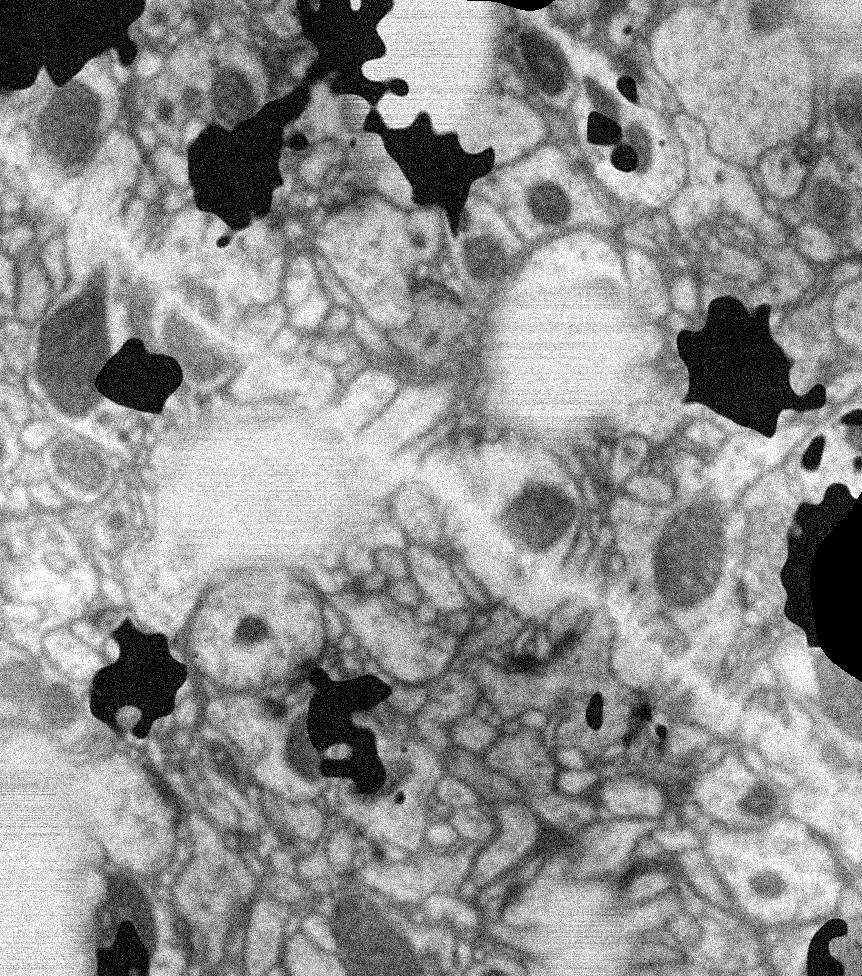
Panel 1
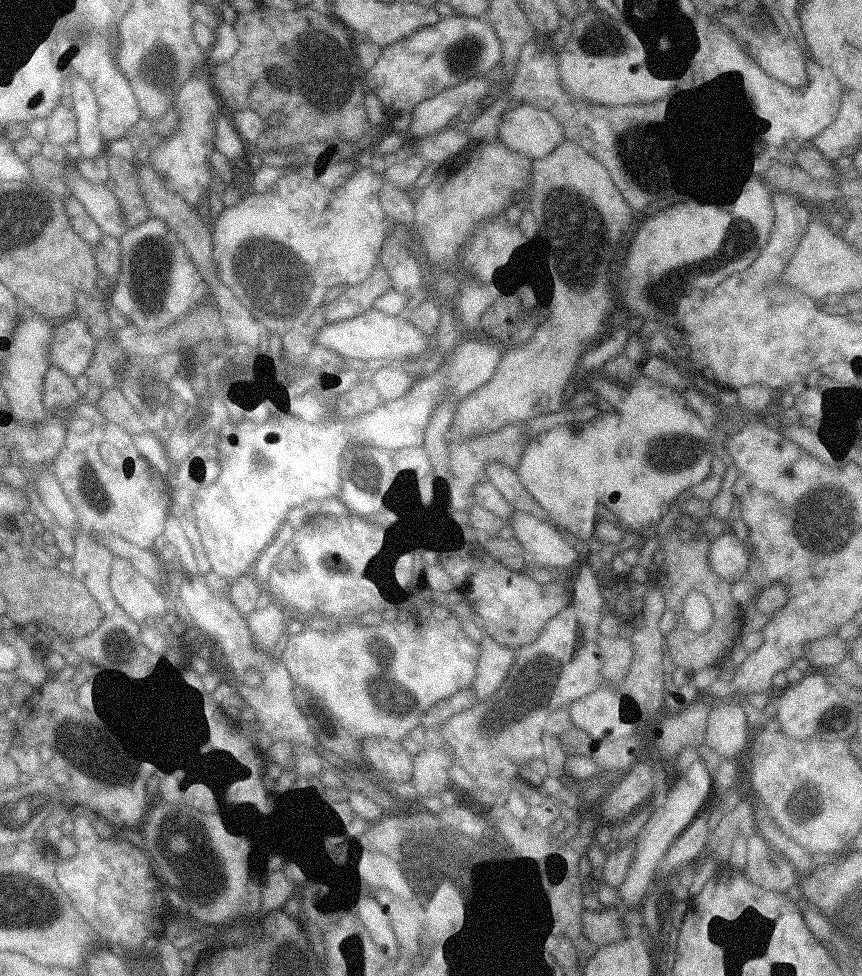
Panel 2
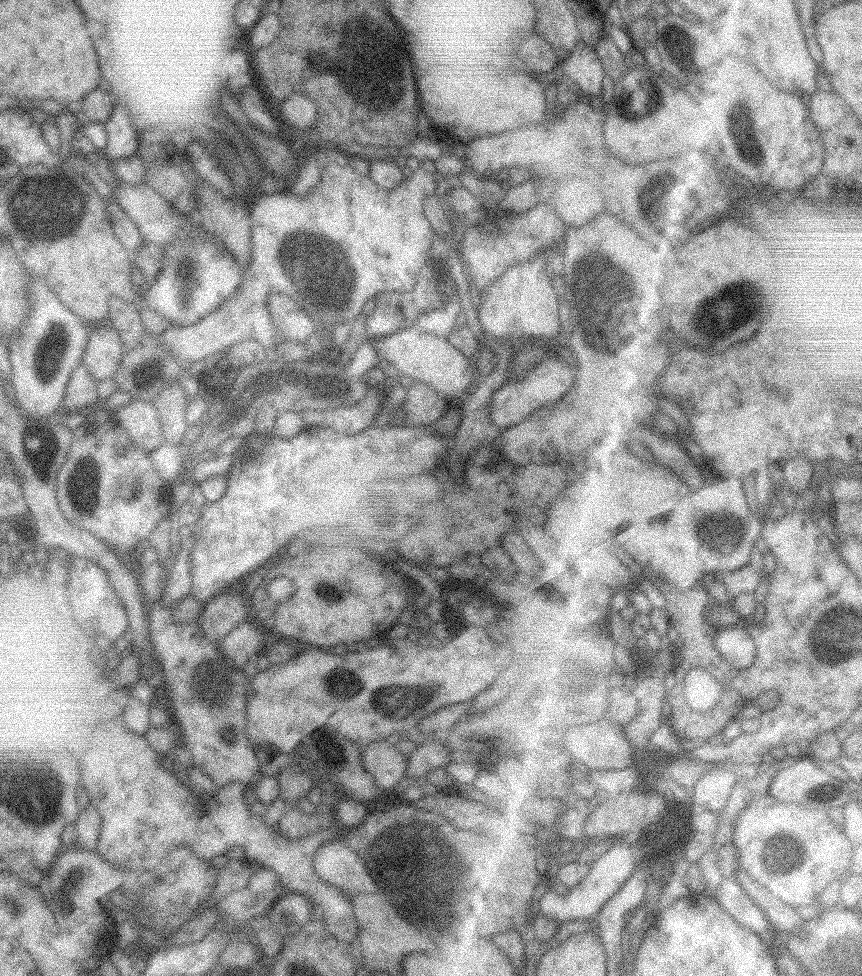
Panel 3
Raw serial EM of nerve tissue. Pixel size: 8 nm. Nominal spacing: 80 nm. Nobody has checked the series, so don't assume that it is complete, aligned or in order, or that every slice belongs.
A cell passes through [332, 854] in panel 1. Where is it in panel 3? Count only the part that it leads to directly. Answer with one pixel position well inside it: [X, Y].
[428, 757]

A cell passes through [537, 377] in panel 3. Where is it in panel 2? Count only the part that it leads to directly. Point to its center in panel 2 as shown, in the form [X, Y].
[263, 468]

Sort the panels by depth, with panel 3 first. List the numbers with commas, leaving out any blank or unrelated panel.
3, 2, 1

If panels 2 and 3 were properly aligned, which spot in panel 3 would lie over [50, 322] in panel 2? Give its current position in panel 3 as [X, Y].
[77, 324]

